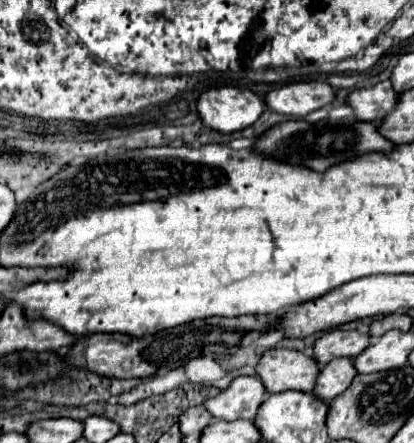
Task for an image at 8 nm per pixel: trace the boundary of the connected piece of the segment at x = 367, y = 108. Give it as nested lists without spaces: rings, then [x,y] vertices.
[[[390,80],[378,82],[370,88],[352,90],[346,104],[354,110],[354,118],[360,122],[380,122],[388,110],[396,104],[398,94],[392,90]]]

